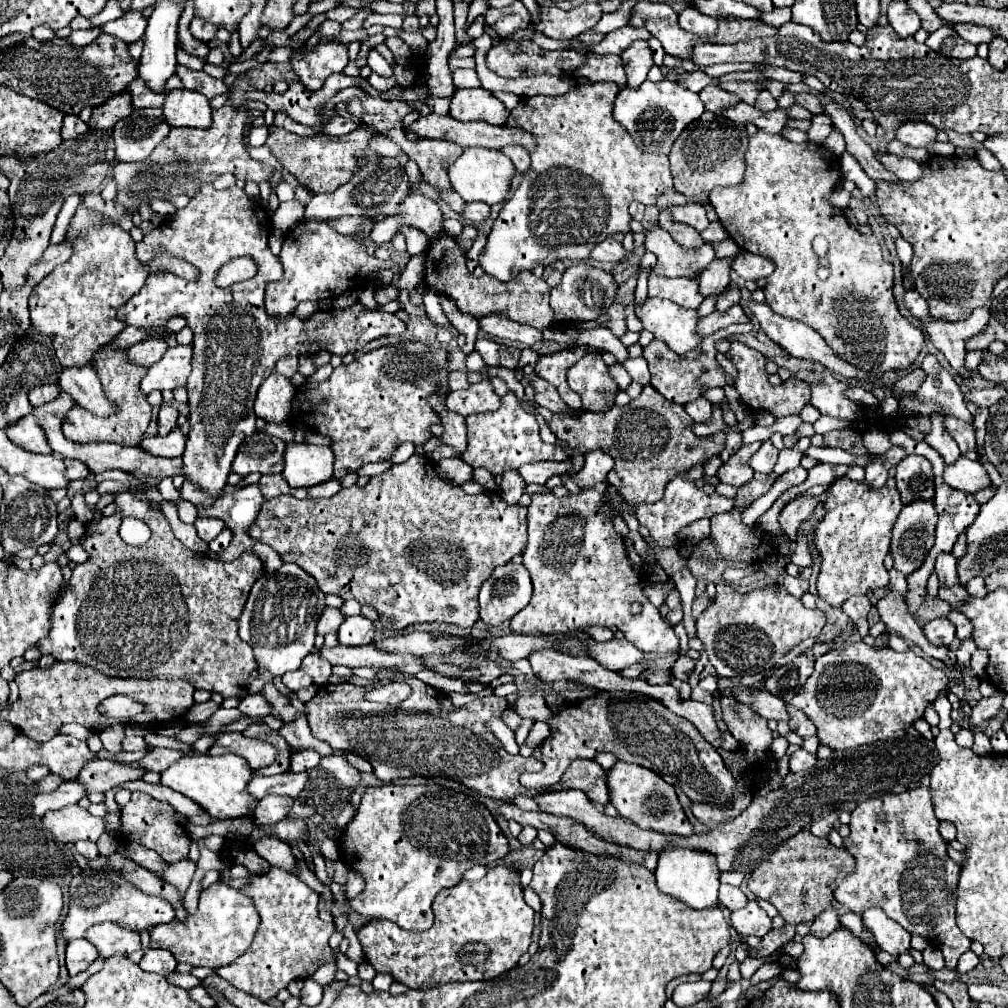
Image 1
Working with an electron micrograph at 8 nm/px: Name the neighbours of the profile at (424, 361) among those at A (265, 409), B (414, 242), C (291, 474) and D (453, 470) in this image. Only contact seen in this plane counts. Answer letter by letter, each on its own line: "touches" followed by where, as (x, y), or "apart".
A: touches (290, 405)
B: apart
C: touches (333, 461)
D: apart

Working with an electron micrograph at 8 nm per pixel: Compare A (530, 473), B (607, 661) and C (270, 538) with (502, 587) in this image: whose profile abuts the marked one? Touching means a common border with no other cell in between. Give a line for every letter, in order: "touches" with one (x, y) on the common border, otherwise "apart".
A: apart
B: apart
C: touches (483, 583)

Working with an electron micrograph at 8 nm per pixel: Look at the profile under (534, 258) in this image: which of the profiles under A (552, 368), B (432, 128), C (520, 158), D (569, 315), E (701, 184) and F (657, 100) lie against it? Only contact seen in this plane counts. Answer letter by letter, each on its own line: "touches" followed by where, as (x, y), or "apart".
A: apart
B: touches (523, 130)
C: touches (530, 163)
D: touches (578, 261)
E: touches (670, 171)
F: touches (629, 133)

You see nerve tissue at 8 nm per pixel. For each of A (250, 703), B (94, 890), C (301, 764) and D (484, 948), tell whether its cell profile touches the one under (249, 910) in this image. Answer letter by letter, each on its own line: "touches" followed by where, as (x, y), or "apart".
A: apart
B: touches (164, 922)
C: apart
D: apart

